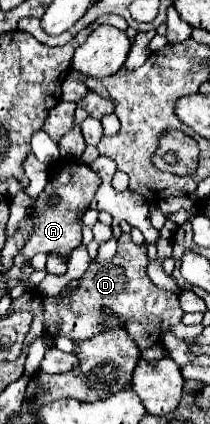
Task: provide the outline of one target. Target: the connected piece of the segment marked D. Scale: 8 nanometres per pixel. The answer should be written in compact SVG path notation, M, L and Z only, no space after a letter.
M121 234L119 248L109 262L91 262L87 272L79 278L79 286L63 296L43 296L43 316L47 332L51 336L65 336L69 340L85 340L99 332L101 312L107 310L125 324L131 340L135 340L139 352L161 344L161 336L181 324L183 310L179 296L157 288L147 276L147 244L135 244L129 234Z

